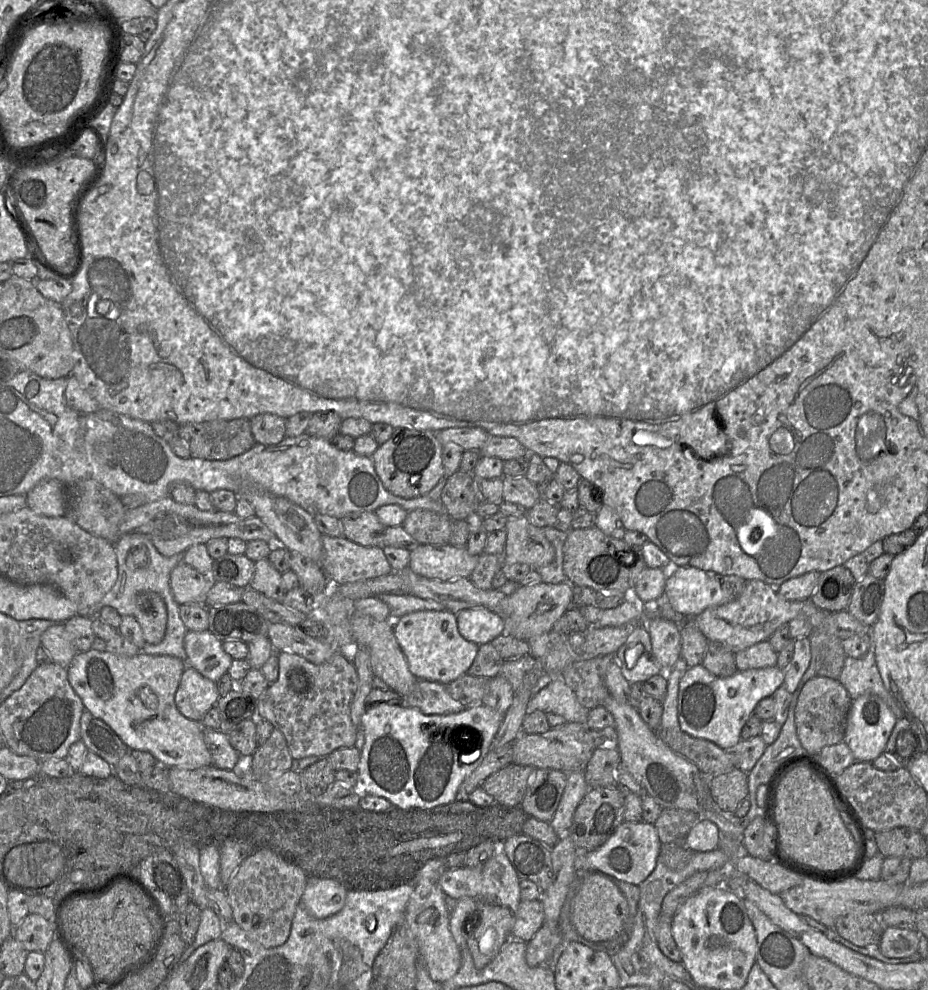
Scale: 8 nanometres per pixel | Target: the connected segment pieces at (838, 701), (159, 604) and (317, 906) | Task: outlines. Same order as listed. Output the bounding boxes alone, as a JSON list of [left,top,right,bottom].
[[795,676,852,754],[134,591,167,644],[300,879,347,919]]

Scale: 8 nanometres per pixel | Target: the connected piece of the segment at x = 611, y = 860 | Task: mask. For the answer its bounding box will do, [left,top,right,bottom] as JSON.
[578,821,662,885]

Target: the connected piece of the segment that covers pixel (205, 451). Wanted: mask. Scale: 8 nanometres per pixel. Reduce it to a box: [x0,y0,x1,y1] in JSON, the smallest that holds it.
[179,418,256,460]

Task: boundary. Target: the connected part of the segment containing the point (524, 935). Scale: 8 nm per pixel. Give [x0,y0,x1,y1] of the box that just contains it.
[511,899,544,942]

